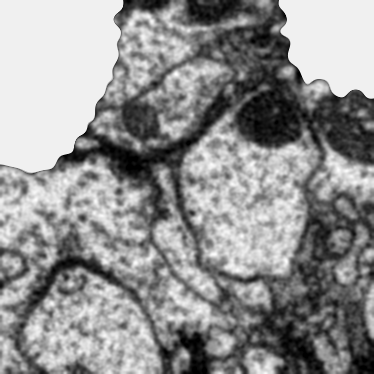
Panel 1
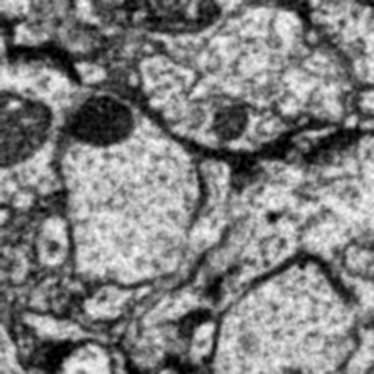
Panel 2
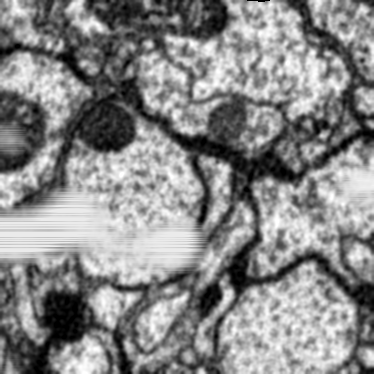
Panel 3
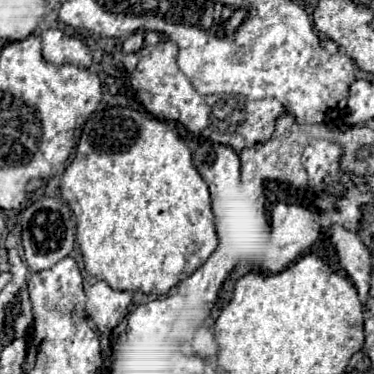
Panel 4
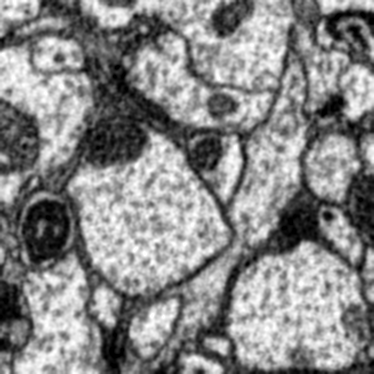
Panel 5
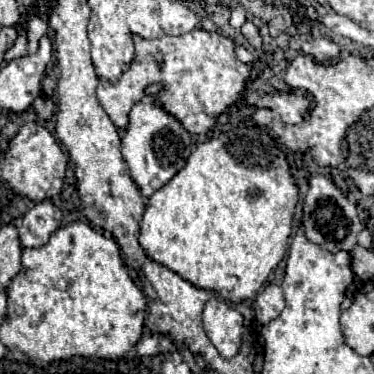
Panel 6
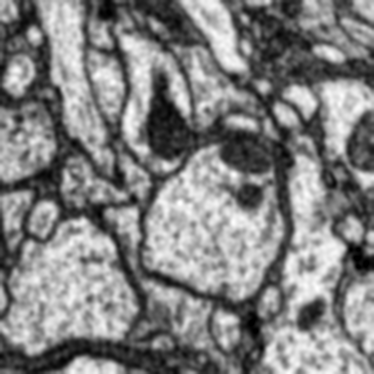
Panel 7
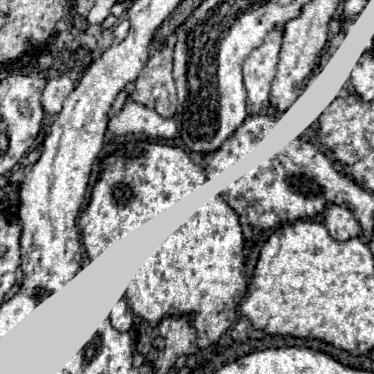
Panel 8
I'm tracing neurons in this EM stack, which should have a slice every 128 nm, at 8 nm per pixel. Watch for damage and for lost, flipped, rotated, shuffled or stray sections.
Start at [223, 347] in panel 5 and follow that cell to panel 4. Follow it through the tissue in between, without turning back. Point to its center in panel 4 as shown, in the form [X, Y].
[203, 344]

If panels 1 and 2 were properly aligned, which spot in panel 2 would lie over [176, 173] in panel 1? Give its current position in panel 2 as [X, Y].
[197, 173]

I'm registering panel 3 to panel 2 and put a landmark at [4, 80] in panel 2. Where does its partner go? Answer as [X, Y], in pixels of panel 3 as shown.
[4, 80]

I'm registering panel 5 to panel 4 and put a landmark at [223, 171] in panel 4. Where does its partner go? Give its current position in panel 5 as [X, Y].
[223, 170]

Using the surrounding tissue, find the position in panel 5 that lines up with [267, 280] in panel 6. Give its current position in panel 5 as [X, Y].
[106, 280]

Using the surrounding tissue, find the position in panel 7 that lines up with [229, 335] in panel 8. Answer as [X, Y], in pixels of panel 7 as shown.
[146, 333]

